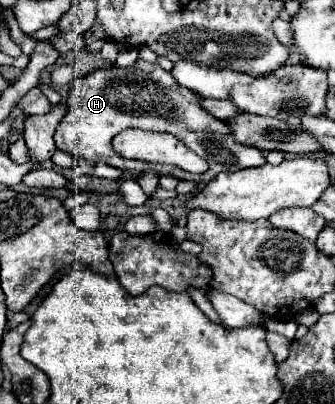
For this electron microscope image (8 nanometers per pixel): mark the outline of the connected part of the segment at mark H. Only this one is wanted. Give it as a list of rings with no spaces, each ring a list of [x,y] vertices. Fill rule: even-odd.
[[[137,60],[129,68],[111,66],[103,70],[93,70],[87,76],[79,78],[71,88],[69,112],[63,116],[63,120],[55,130],[55,146],[61,152],[69,152],[73,160],[103,162],[119,170],[131,170],[135,174],[143,174],[143,172],[171,174],[179,180],[193,180],[197,184],[207,184],[211,178],[215,178],[219,172],[225,170],[235,172],[243,168],[261,166],[267,162],[261,150],[253,146],[237,144],[229,132],[229,126],[223,120],[217,120],[211,114],[207,114],[201,108],[199,100],[201,98],[195,92],[177,84],[177,80],[169,72],[165,72],[159,64]],[[131,126],[145,126],[147,130],[155,130],[155,132],[163,130],[175,134],[209,164],[209,170],[203,174],[189,174],[177,166],[161,166],[161,164],[149,164],[149,162],[127,160],[117,156],[113,152],[111,140],[115,134]]]

